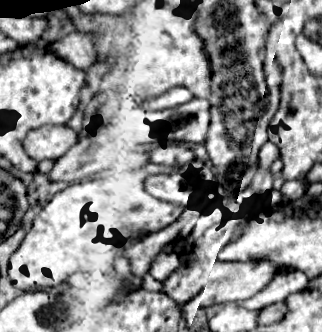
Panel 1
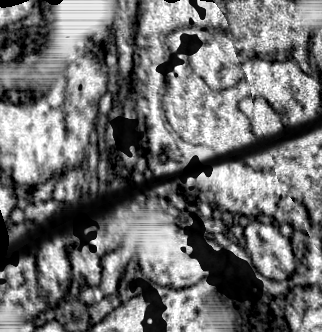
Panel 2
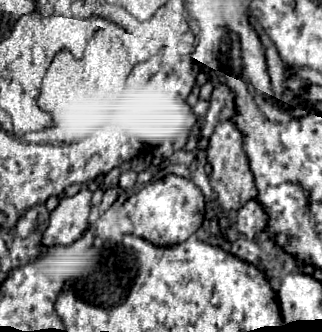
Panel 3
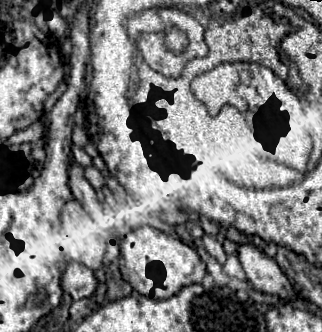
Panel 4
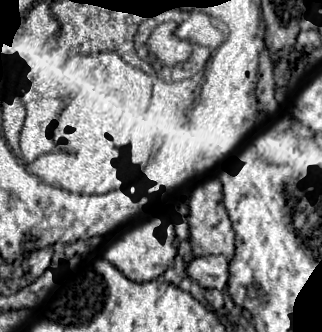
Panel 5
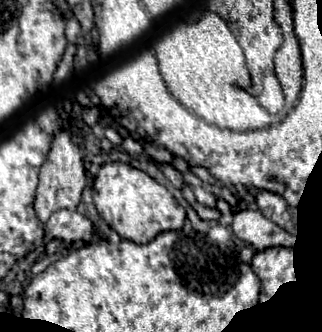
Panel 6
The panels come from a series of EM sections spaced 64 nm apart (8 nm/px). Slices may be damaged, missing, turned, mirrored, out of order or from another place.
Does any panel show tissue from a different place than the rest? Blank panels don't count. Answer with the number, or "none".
1

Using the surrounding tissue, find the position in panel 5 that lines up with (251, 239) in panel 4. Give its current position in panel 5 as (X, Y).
(80, 242)

